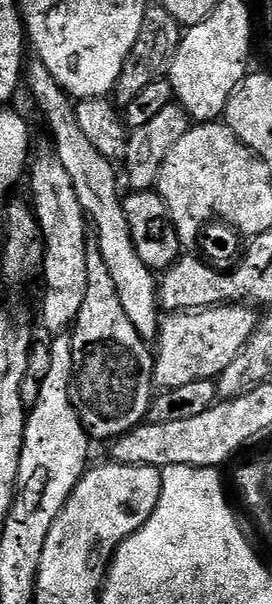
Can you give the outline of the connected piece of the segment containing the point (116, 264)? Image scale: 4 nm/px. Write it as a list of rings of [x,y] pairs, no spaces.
[[[32,60],[27,63],[26,66],[26,90],[32,93],[32,98],[36,101],[36,106],[40,109],[40,114],[44,117],[44,122],[48,125],[48,130],[52,133],[52,146],[51,149],[54,151],[57,160],[62,164],[62,168],[66,168],[66,173],[70,176],[70,184],[74,184],[74,192],[78,192],[78,204],[82,204],[87,221],[94,227],[94,245],[102,252],[102,260],[106,260],[106,268],[110,268],[110,277],[114,279],[114,288],[118,288],[118,300],[122,300],[122,308],[126,311],[126,316],[130,316],[130,324],[134,324],[134,328],[138,328],[140,337],[145,340],[155,339],[156,335],[160,332],[160,320],[162,317],[162,307],[158,297],[158,278],[153,271],[146,268],[146,264],[142,264],[142,260],[138,256],[138,252],[134,252],[134,242],[130,240],[130,226],[126,224],[126,214],[124,212],[124,203],[122,201],[122,190],[116,187],[116,174],[118,178],[118,170],[114,167],[113,159],[102,156],[102,152],[98,152],[98,148],[94,148],[94,144],[90,144],[90,140],[86,140],[86,136],[82,133],[82,128],[78,125],[78,118],[76,116],[76,108],[73,99],[68,97],[68,94],[60,87],[58,80],[54,80],[54,76],[50,76],[48,69],[43,66],[39,60]]]

